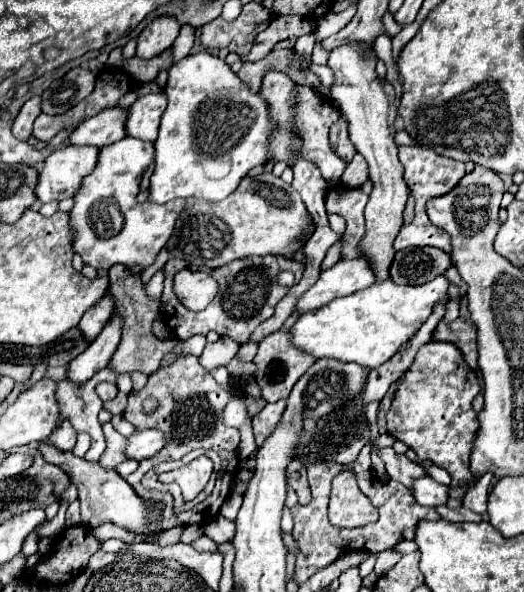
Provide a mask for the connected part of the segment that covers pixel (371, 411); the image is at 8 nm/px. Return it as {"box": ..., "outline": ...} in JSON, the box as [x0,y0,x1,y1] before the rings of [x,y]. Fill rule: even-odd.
{"box":[365,401,379,442],"outline":[[[372,401],[365,407],[365,417],[369,422],[369,429],[371,430],[371,442],[374,442],[375,438],[379,435],[377,426],[377,413],[379,408],[379,402]]]}

